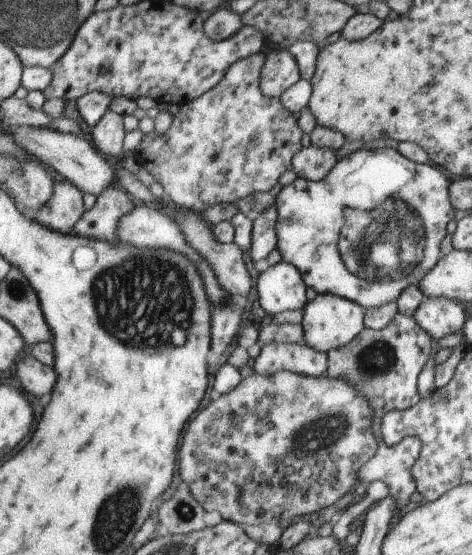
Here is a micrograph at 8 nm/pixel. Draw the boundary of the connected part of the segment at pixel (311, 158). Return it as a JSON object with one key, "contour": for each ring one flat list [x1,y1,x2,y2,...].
{"contour":[[309,145,302,147,292,160,292,170,298,177,308,181,323,180,338,163,337,150]]}

